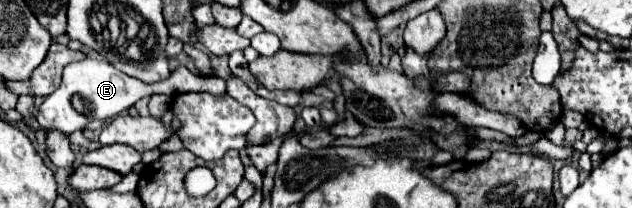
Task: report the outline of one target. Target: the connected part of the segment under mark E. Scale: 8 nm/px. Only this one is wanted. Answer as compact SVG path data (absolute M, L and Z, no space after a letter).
M83 58L79 62L71 62L63 70L61 86L43 100L35 118L37 118L39 126L45 130L57 128L57 130L63 130L65 134L71 134L75 130L83 130L89 120L107 120L107 118L119 116L121 112L129 110L143 96L151 96L154 93L173 96L185 92L208 92L220 96L226 93L226 83L215 77L196 77L187 68L177 68L167 79L153 84L145 84L139 82L137 78L131 78L131 76L119 72L105 60Z

